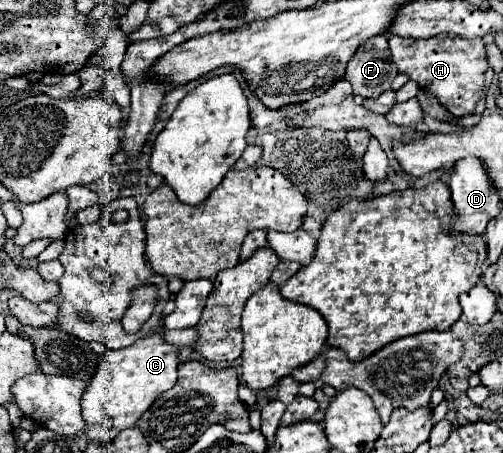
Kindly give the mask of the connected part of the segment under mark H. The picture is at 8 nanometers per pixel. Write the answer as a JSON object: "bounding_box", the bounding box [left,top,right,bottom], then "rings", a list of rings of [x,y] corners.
{"bounding_box":[387,34,487,116],"rings":[[[389,34],[387,40],[399,74],[407,74],[409,80],[415,80],[419,88],[431,92],[455,116],[465,116],[475,110],[485,84],[483,74],[487,70],[483,40],[463,40],[455,34],[441,34],[427,40]]]}

